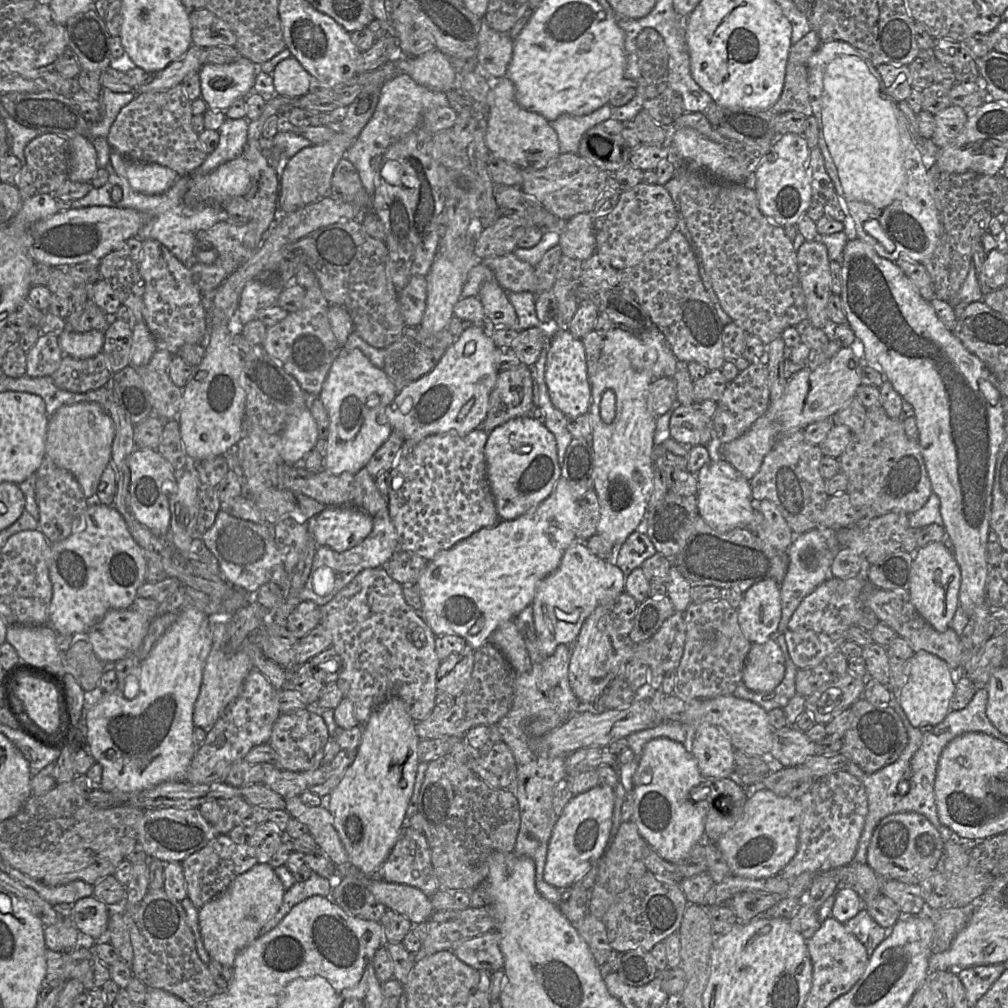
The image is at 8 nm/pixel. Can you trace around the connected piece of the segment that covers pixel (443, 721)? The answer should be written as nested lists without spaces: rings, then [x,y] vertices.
[[[487,641],[474,652],[474,666],[471,677],[463,691],[454,698],[450,708],[435,706],[424,720],[416,722],[415,729],[420,739],[433,739],[442,736],[465,738],[471,728],[478,725],[497,724],[511,709],[514,699],[516,672],[503,653]]]

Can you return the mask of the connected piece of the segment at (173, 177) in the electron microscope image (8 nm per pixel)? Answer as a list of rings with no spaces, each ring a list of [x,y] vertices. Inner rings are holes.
[[[115,151],[111,152],[110,159],[114,171],[126,179],[133,190],[143,194],[162,194],[180,177],[167,167],[130,161]]]

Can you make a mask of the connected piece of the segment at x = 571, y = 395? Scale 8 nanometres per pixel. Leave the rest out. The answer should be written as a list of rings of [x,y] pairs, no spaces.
[[[569,329],[556,331],[550,341],[545,380],[553,405],[564,415],[577,418],[589,413],[591,384],[589,382],[585,347],[582,339],[574,336]]]

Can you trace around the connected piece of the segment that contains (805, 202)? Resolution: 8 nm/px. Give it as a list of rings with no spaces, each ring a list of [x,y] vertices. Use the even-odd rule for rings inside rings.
[[[803,135],[778,136],[755,170],[750,184],[754,188],[760,211],[782,227],[797,225],[812,201],[810,148]]]

